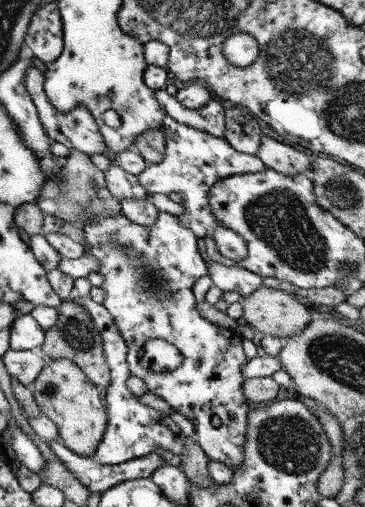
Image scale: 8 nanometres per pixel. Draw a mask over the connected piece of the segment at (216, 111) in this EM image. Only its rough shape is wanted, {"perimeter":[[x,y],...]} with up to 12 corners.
{"perimeter":[[164,89],[153,94],[175,122],[224,136],[226,106],[216,98],[195,110]]}

